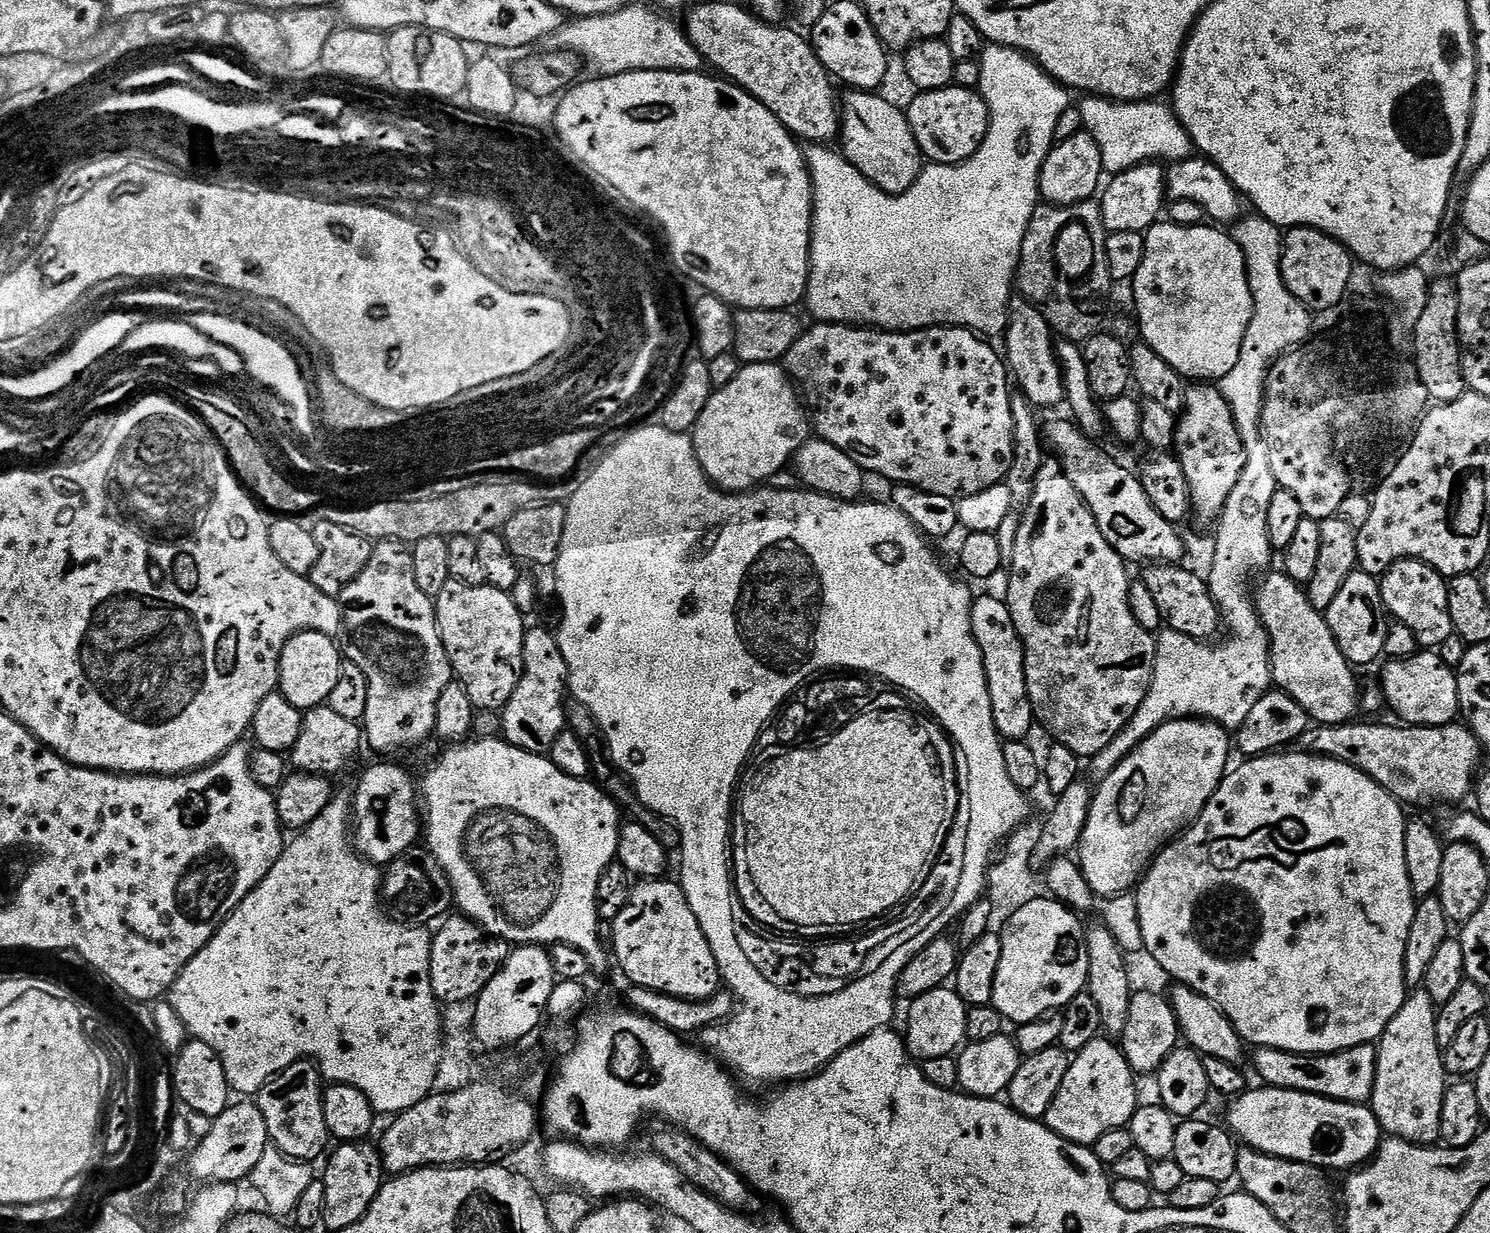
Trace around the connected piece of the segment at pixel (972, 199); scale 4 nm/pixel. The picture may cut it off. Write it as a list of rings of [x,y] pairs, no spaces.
[[[988,44],[978,57],[980,64],[980,85],[978,91],[984,97],[990,113],[988,133],[978,146],[978,150],[961,164],[933,164],[921,167],[914,186],[905,192],[883,192],[863,176],[839,151],[831,152],[828,146],[812,146],[804,152],[804,160],[808,163],[808,173],[812,179],[812,245],[810,246],[810,262],[808,263],[808,290],[806,305],[812,311],[812,320],[822,324],[851,324],[853,326],[871,326],[885,332],[919,332],[921,328],[951,326],[966,328],[984,338],[999,337],[1007,333],[1008,314],[1014,297],[1014,281],[1020,266],[1020,251],[1026,238],[1026,230],[1041,203],[1040,171],[1049,150],[1054,146],[1054,128],[1058,118],[1070,106],[1069,89],[1052,79],[1031,56],[1001,44]]]

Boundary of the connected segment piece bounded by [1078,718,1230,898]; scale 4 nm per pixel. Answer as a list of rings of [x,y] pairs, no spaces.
[[[1199,718],[1168,720],[1162,726],[1158,726],[1158,730],[1151,732],[1110,775],[1103,777],[1099,781],[1100,789],[1098,787],[1095,789],[1092,805],[1086,818],[1086,826],[1082,830],[1082,838],[1078,845],[1078,853],[1080,852],[1080,856],[1078,855],[1078,863],[1080,869],[1086,878],[1086,882],[1090,882],[1093,893],[1097,897],[1111,898],[1127,893],[1137,883],[1138,878],[1143,877],[1144,873],[1148,871],[1149,864],[1160,855],[1161,848],[1171,844],[1173,840],[1177,839],[1183,833],[1188,825],[1200,817],[1202,810],[1206,806],[1206,802],[1214,794],[1214,790],[1218,790],[1218,786],[1224,781],[1225,775],[1229,771],[1228,744],[1230,748],[1229,729],[1223,728],[1221,724],[1216,724],[1212,720],[1202,720]]]

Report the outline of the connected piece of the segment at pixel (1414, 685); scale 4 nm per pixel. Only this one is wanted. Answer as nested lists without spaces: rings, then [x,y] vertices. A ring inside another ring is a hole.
[[[1418,650],[1404,660],[1388,660],[1380,672],[1378,687],[1385,705],[1392,707],[1397,721],[1408,726],[1433,728],[1451,724],[1460,712],[1456,672],[1442,662],[1439,651]]]

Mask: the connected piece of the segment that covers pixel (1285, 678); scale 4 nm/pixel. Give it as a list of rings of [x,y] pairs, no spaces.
[[[1283,572],[1268,575],[1254,590],[1253,600],[1268,634],[1272,684],[1284,692],[1317,725],[1347,724],[1362,704],[1353,665],[1334,642],[1327,617],[1310,606],[1307,593]]]

